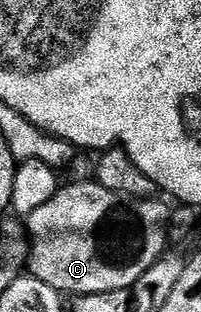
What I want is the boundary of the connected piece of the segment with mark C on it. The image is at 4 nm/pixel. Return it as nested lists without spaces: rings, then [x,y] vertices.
[[[93,180],[88,182],[70,182],[63,185],[56,192],[56,196],[52,196],[52,200],[48,200],[48,204],[42,205],[41,208],[36,208],[36,212],[32,212],[28,216],[28,233],[31,241],[30,261],[28,263],[29,273],[33,278],[48,284],[63,296],[103,294],[104,292],[116,292],[117,290],[130,290],[136,284],[136,280],[140,280],[140,276],[144,276],[144,272],[148,272],[148,268],[152,268],[152,264],[156,264],[156,260],[160,260],[160,256],[166,253],[168,249],[166,234],[168,235],[171,207],[169,205],[165,206],[164,203],[158,201],[157,197],[129,198],[123,194],[108,192],[108,188],[104,188]]]

